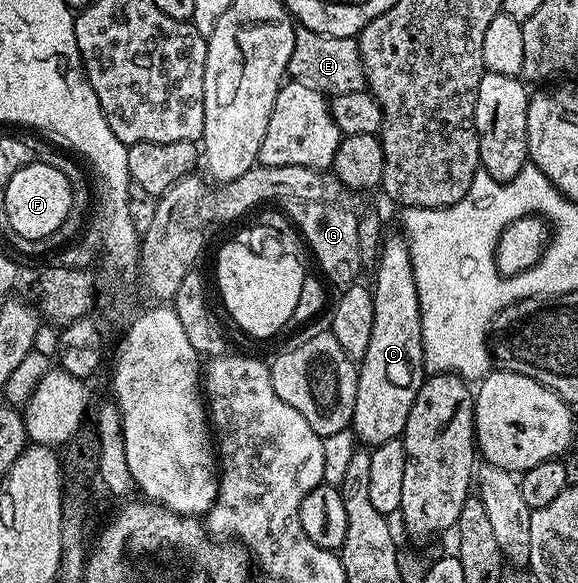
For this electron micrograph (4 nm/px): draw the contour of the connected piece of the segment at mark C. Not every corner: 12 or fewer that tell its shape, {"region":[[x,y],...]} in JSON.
{"region":[[384,238],[351,433],[404,434],[426,379],[409,249]]}

